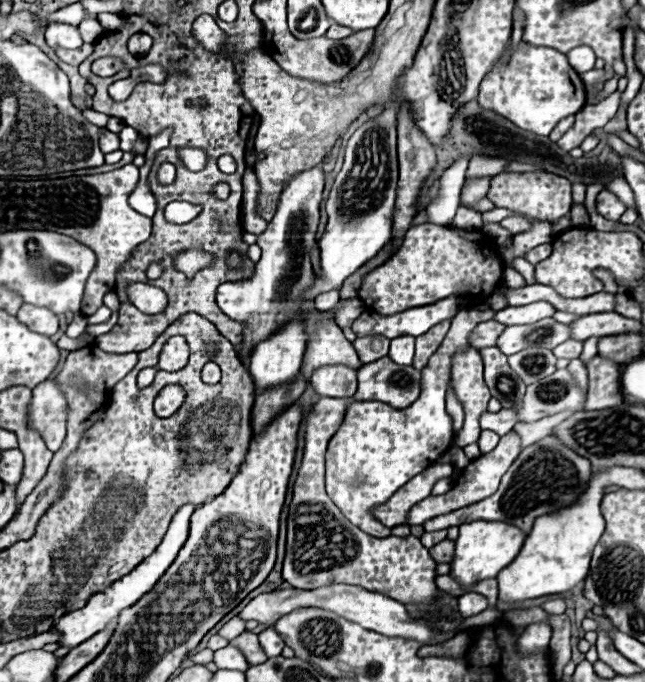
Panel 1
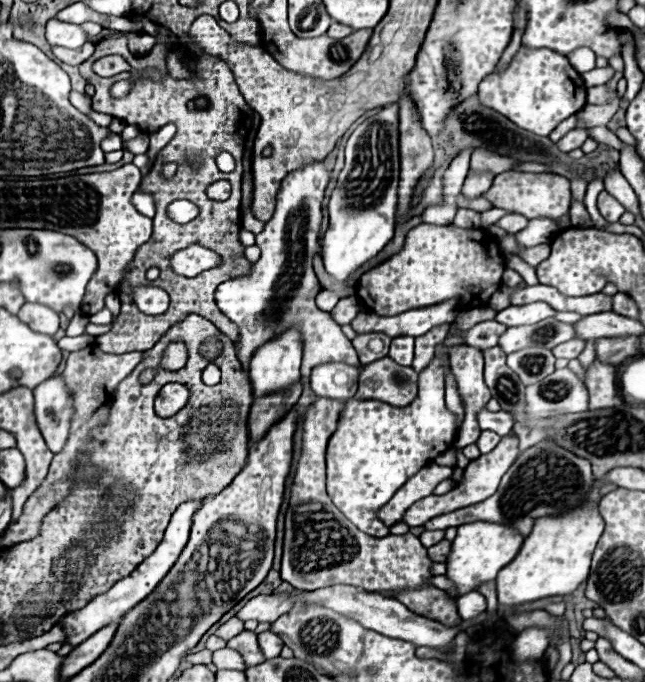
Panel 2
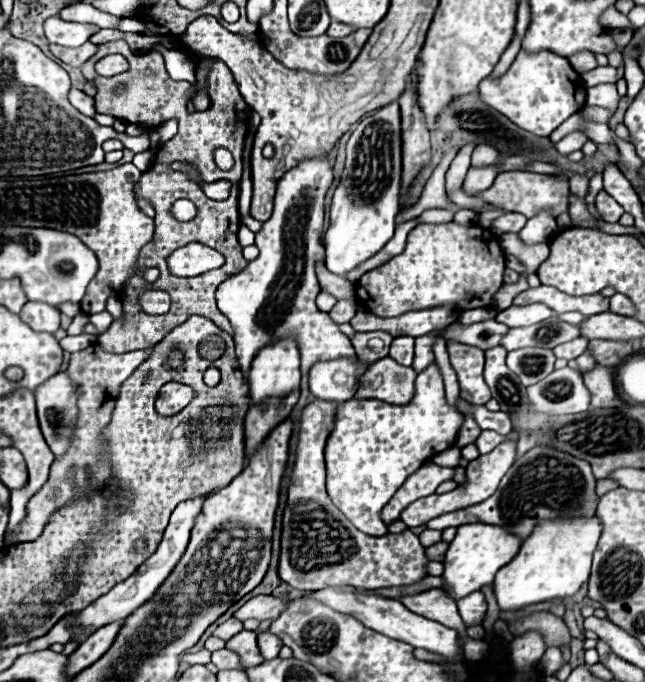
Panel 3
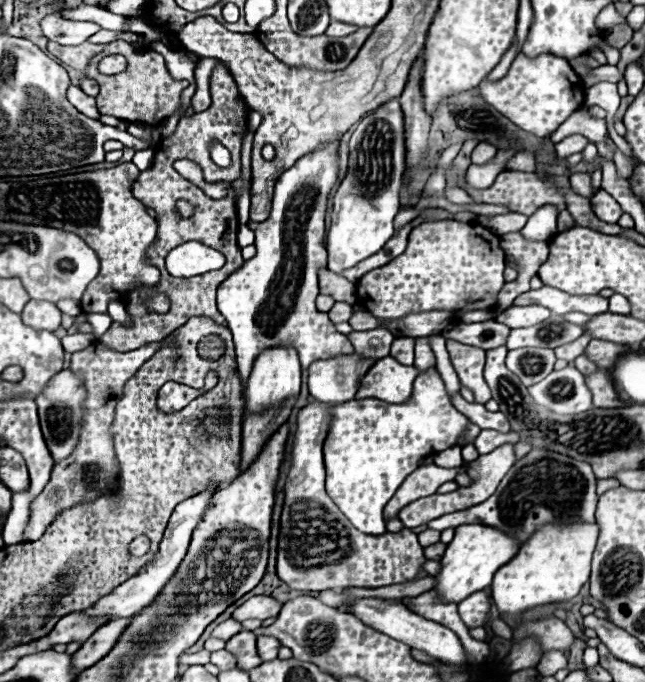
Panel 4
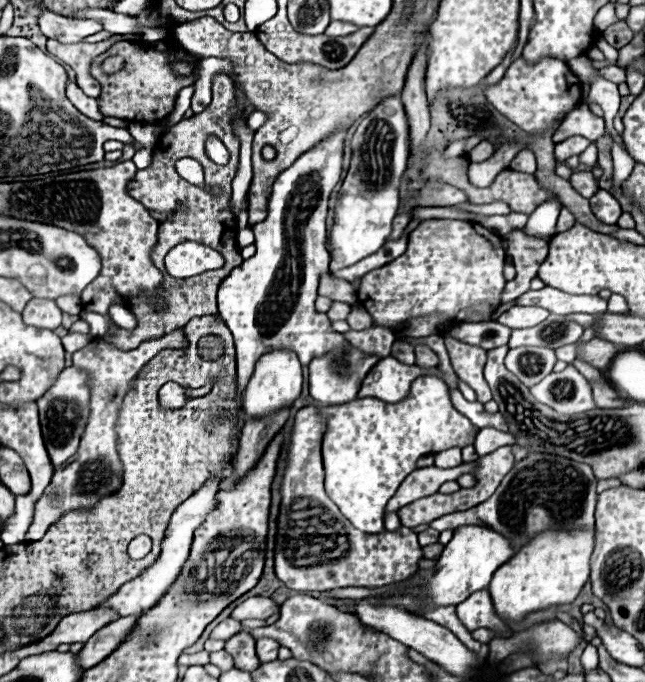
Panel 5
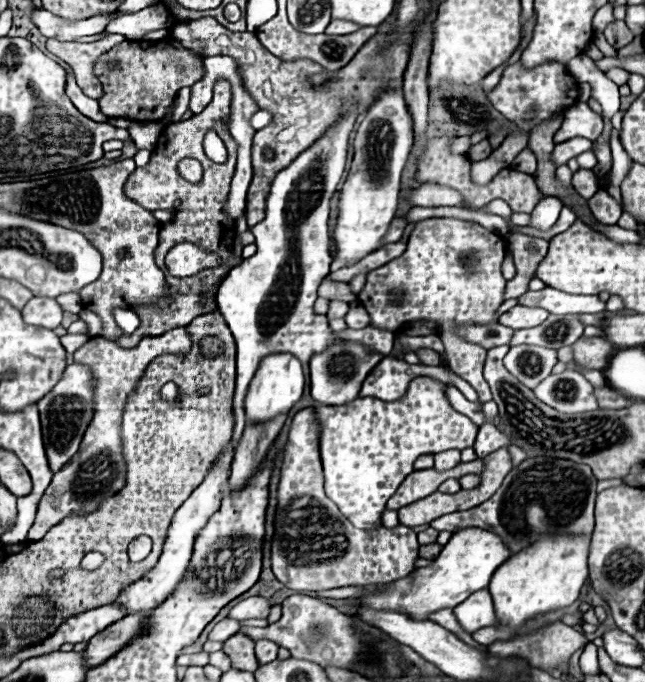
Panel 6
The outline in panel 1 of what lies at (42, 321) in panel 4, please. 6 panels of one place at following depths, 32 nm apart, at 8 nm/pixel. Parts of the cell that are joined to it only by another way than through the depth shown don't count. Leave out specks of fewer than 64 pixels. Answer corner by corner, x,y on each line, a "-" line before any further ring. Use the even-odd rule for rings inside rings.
24,304
18,310
18,320
22,320
22,324
26,324
30,330
38,334
52,336
58,332
58,316
52,310
42,308
42,306

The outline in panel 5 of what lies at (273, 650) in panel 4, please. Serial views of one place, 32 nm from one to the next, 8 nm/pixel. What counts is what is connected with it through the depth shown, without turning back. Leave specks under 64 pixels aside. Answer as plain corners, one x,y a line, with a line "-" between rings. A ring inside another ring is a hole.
260,638
260,640
256,640
256,654
258,654
258,658
260,658
262,664
276,660
278,648
280,648
280,644
274,642
274,640
270,640
270,638

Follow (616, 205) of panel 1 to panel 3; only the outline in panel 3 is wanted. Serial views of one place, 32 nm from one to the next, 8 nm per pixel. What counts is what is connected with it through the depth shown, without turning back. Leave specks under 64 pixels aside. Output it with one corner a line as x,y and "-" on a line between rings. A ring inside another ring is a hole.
604,190
598,192
598,196
594,200
594,206
596,206
596,212
600,214
600,218
604,222
618,222
618,218
624,214
622,206
610,194
606,194

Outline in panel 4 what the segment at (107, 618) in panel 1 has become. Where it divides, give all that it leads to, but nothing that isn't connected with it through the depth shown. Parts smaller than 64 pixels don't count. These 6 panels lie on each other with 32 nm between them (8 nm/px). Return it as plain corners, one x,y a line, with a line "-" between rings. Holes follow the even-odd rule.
210,486
210,488
198,492
196,496
184,500
174,510
174,514
170,516
168,528
164,532
164,540
160,542
160,550
154,556
154,562
150,562
150,566
146,566
146,570
140,570
134,578
130,578
130,582
124,582
122,586
118,586
118,590
114,590
114,594
108,594
108,598
102,598
102,602
98,602
98,606
92,606
90,610
84,610
84,612
90,614
90,616
128,618
128,616
138,614
142,608
150,606
160,596
164,586
172,580
172,576
176,574
178,566
182,564
182,560
184,560
184,556
188,552
188,546
190,546
190,540
192,540
192,532
198,526
198,522
204,518
204,514
206,514
216,490
218,490
218,486

